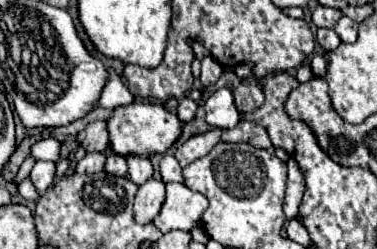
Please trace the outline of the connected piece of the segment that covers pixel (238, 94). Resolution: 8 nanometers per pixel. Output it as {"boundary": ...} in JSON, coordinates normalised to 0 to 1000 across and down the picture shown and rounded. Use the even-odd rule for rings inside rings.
{"boundary":[[[639,325],[639,341],[618,357],[618,390],[639,462],[655,462],[698,422],[698,365],[682,325]]]}

